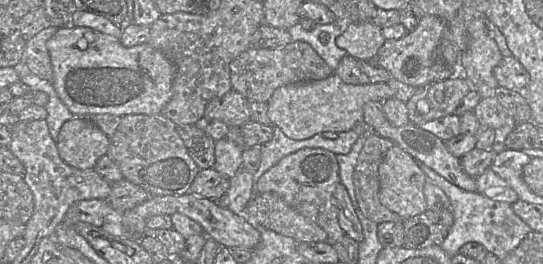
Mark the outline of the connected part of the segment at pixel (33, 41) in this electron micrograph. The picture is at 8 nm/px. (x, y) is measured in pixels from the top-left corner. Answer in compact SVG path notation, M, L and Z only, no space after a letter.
M50 25L27 40L22 55L22 62L32 74L51 83L53 83L53 69L47 50L47 41L56 33L57 29Z

